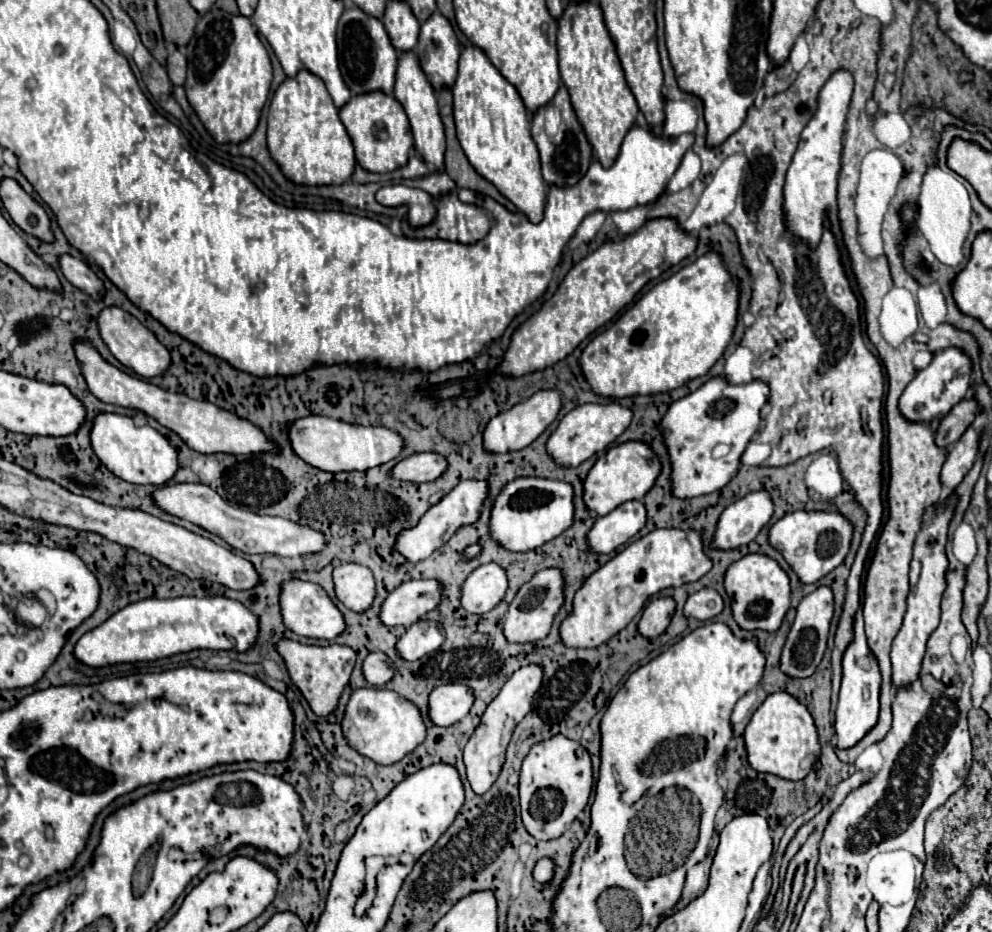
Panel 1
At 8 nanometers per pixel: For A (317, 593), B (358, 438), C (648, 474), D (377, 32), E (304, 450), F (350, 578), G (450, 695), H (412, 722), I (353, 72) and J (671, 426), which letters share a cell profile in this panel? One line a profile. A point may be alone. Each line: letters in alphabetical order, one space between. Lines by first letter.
A
B E
C
D I
F
G
H
J

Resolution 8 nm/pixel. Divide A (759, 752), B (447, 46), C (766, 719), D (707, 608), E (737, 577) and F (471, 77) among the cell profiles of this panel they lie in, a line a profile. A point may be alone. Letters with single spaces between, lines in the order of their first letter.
A C
B
D
E
F

